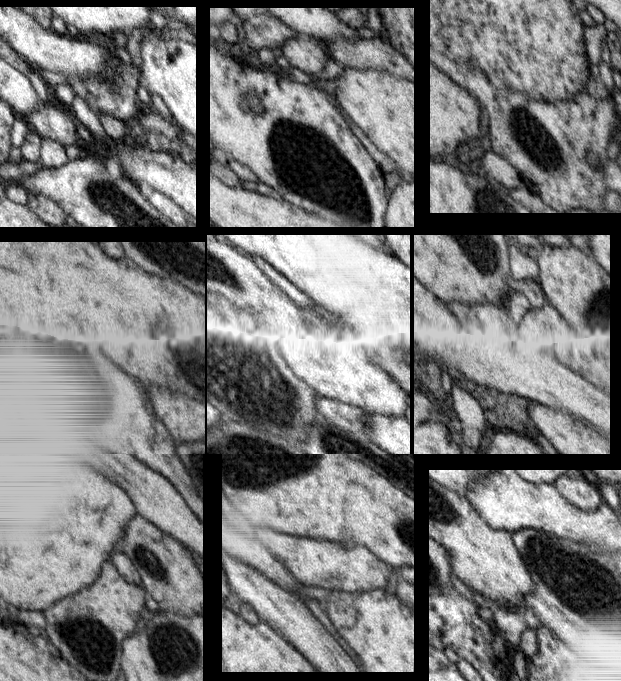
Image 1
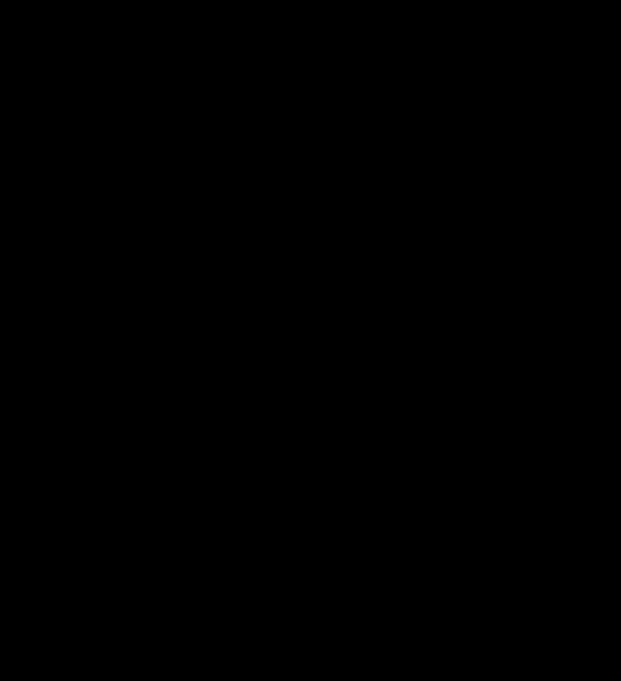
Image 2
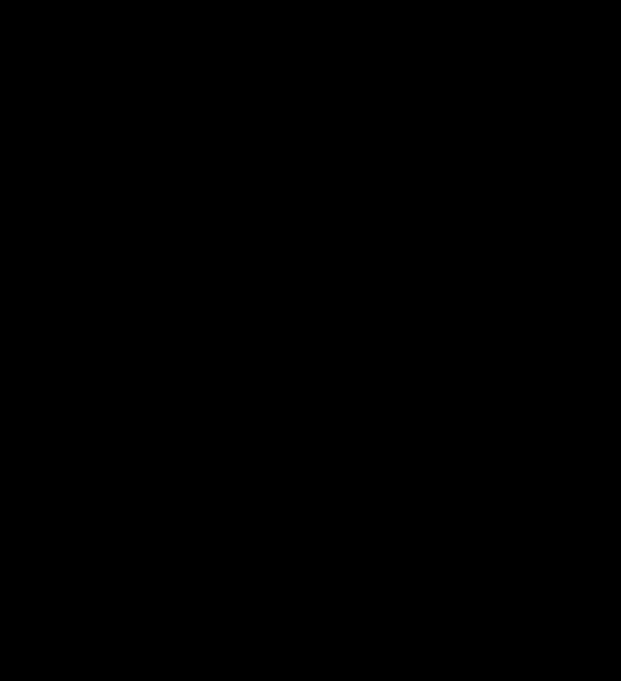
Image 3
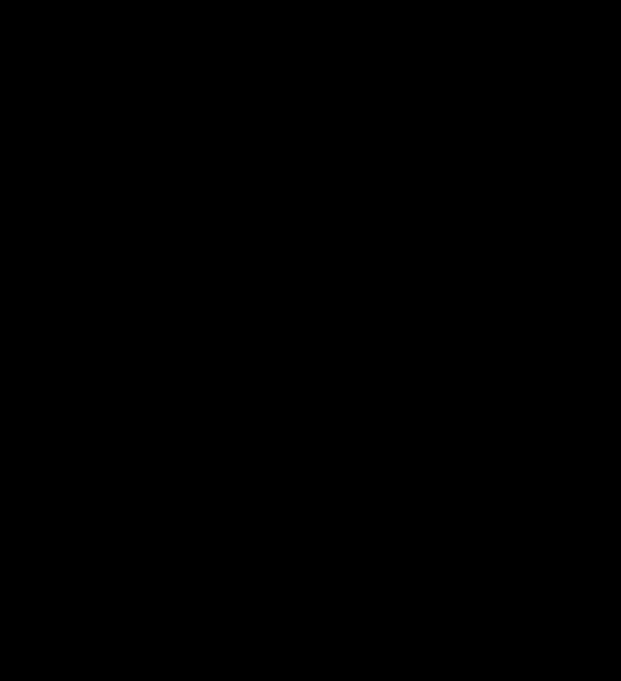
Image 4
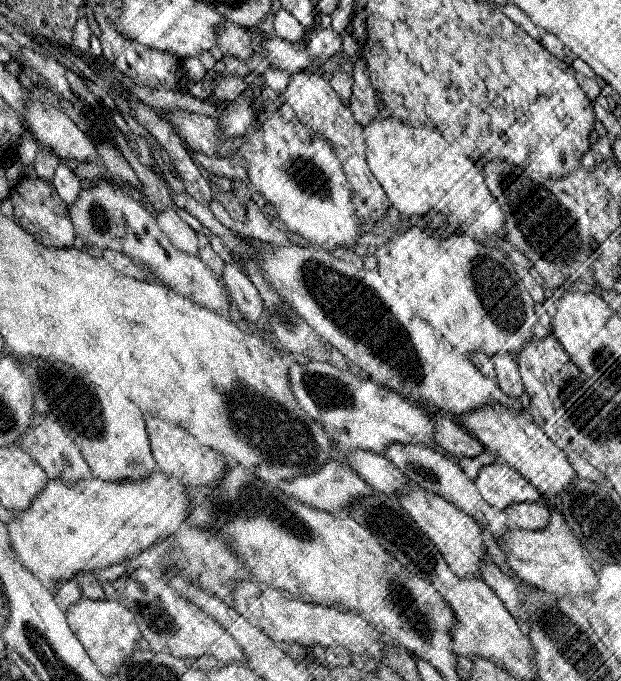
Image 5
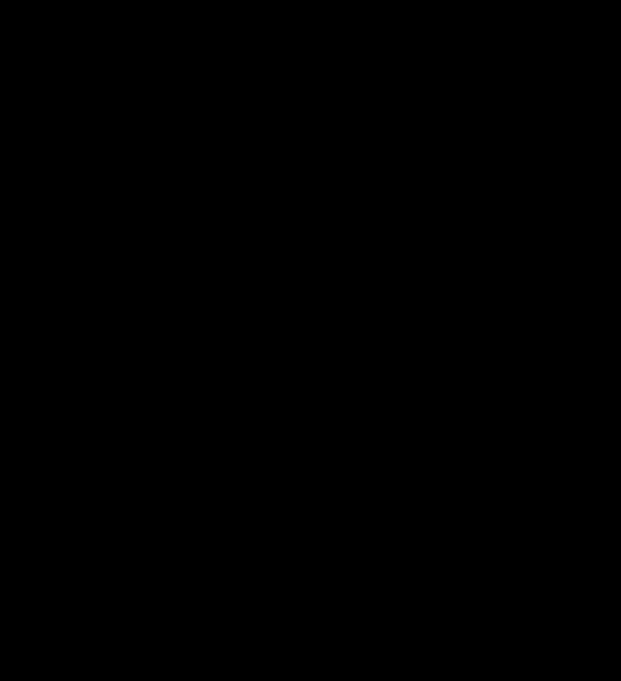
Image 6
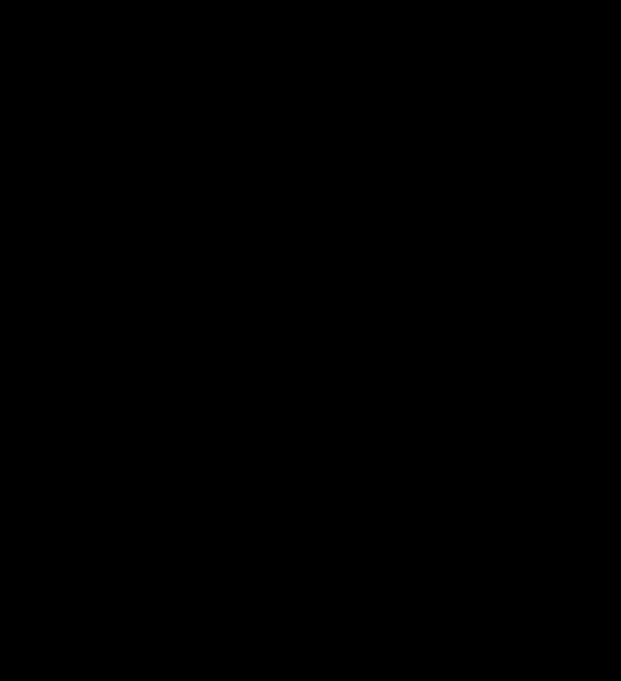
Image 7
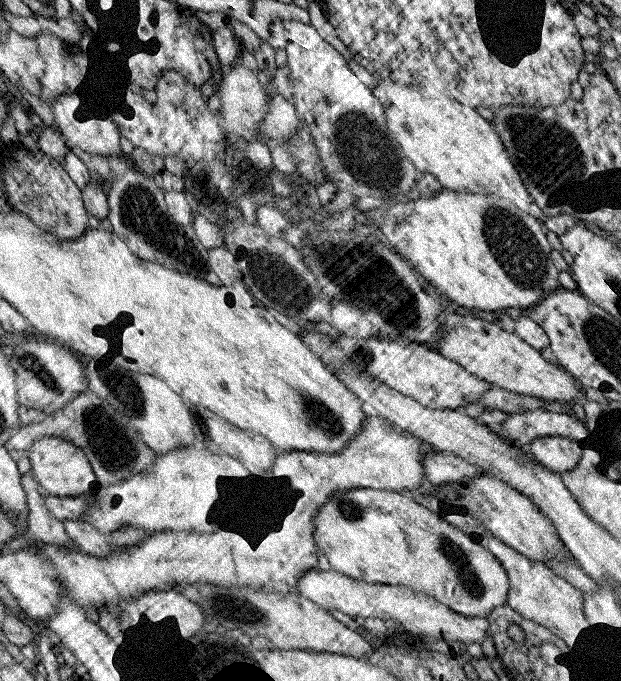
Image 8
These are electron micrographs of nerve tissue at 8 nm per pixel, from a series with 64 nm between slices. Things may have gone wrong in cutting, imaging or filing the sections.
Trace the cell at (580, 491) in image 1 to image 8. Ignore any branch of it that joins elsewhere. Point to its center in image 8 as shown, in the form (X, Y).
(559, 456)

